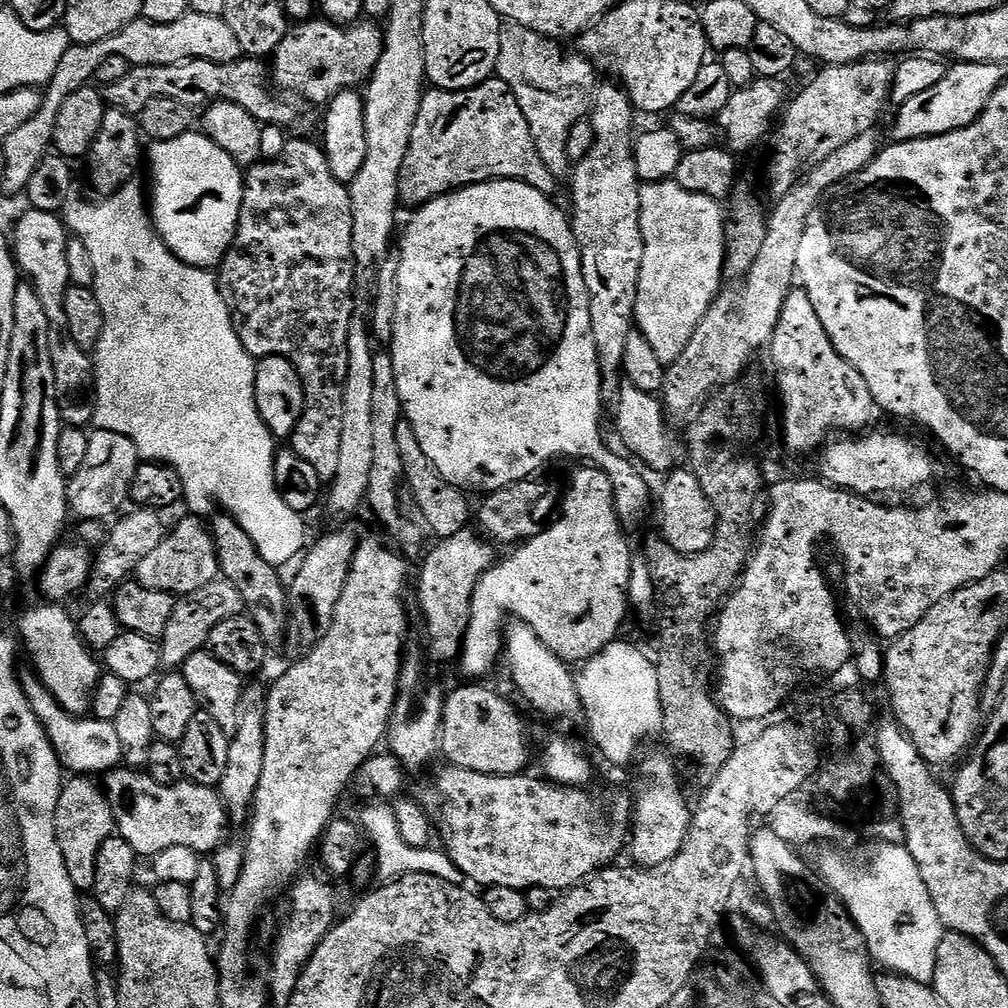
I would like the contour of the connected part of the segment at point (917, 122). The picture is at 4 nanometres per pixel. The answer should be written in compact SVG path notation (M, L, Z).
M953 63L938 86L930 86L930 90L922 94L914 94L914 98L895 109L896 121L892 124L891 139L896 142L924 140L927 136L945 136L970 126L984 113L992 95L1005 84L1004 72L1003 64Z

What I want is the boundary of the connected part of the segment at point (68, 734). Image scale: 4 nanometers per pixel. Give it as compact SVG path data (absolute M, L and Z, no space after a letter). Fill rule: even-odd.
M21 669L19 673L23 692L26 694L27 700L30 702L31 708L34 710L36 716L42 722L48 737L55 748L57 756L60 757L60 761L67 771L70 769L70 772L74 774L96 774L92 772L98 772L100 770L102 770L101 772L108 772L121 765L124 751L122 750L122 744L119 741L118 730L115 729L111 720L98 720L94 716L84 717L67 712L49 692L48 688L45 687L40 677L36 675L33 669Z

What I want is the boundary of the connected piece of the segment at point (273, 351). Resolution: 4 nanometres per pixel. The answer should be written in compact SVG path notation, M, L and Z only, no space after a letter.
M292 140L273 160L267 158L251 165L244 176L244 197L242 198L242 210L236 227L236 237L232 245L228 247L228 253L218 265L218 279L220 293L230 310L230 318L238 338L243 340L244 348L253 358L261 354L284 356L295 366L300 375L300 381L304 387L304 409L298 418L298 426L292 431L290 437L291 451L298 454L310 466L314 466L318 478L325 482L332 481L338 474L338 453L342 447L342 406L344 405L344 383L346 382L346 370L348 369L348 339L350 338L350 326L354 319L352 313L352 287L357 287L356 259L354 258L354 218L352 217L352 193L346 184L339 181L331 173L331 167L325 156L325 149L318 143L311 144L308 140Z

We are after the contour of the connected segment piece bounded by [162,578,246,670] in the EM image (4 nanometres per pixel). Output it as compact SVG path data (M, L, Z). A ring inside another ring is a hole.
M217 578L202 590L187 592L179 597L174 606L174 614L170 614L170 622L166 622L166 630L162 637L162 664L165 669L179 669L190 658L190 654L201 651L210 638L210 630L218 626L218 622L226 622L226 618L234 618L245 611L246 605L238 586L227 578Z

